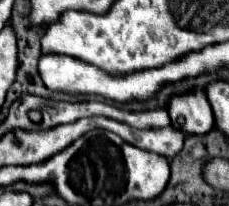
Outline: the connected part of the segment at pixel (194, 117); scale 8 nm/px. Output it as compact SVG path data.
M195 90L193 94L173 96L169 104L171 126L185 134L207 134L213 128L213 114L203 90Z

